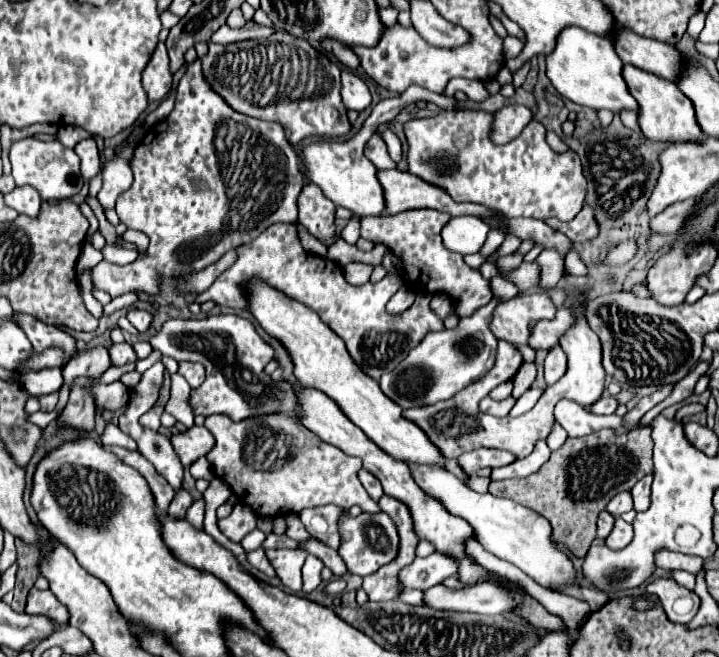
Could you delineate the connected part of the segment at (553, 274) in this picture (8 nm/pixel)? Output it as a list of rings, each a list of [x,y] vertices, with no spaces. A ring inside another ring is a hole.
[[[549,248],[549,250],[543,250],[537,258],[537,262],[541,264],[541,286],[543,288],[555,288],[557,282],[561,280],[563,276],[563,264],[565,256],[561,256],[561,252]]]

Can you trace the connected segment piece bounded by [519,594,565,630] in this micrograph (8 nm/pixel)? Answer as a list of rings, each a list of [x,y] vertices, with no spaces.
[[[527,594],[525,596],[525,606],[519,610],[519,614],[529,622],[533,624],[535,628],[547,628],[547,630],[565,630],[563,622],[557,618],[557,616],[551,616],[537,600],[529,598]]]

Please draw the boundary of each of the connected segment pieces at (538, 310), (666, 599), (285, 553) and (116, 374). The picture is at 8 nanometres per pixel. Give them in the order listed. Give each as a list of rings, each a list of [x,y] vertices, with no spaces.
[[[529,294],[513,298],[513,302],[497,304],[489,328],[499,340],[527,342],[529,326],[539,320],[553,320],[555,306],[551,298],[541,294]]]
[[[657,578],[651,584],[647,584],[647,592],[655,594],[661,600],[667,618],[679,624],[691,622],[701,602],[695,592],[689,592],[687,588],[679,586],[675,580],[665,580],[665,578]]]
[[[267,550],[267,558],[271,562],[271,566],[275,568],[277,576],[281,578],[283,586],[293,590],[293,592],[301,592],[301,566],[305,562],[307,552],[305,550]]]
[[[135,362],[126,364],[125,366],[111,366],[102,376],[99,378],[99,383],[110,384],[119,380],[120,376],[126,372],[133,371],[135,369]]]

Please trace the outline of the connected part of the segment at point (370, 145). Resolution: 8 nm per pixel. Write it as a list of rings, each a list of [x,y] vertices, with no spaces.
[[[375,134],[367,144],[365,144],[365,156],[375,164],[375,168],[379,170],[389,170],[395,168],[395,162],[389,158],[387,154],[387,146],[381,140],[379,134]]]

